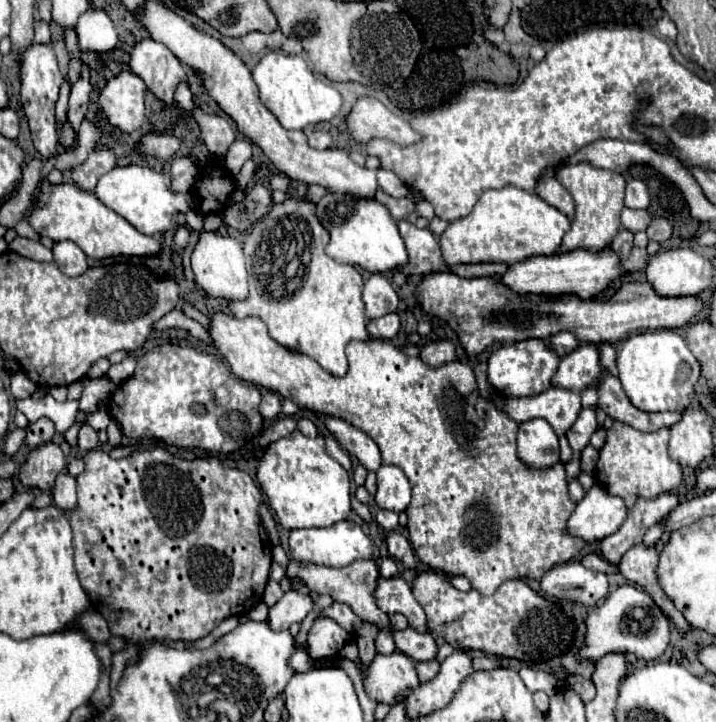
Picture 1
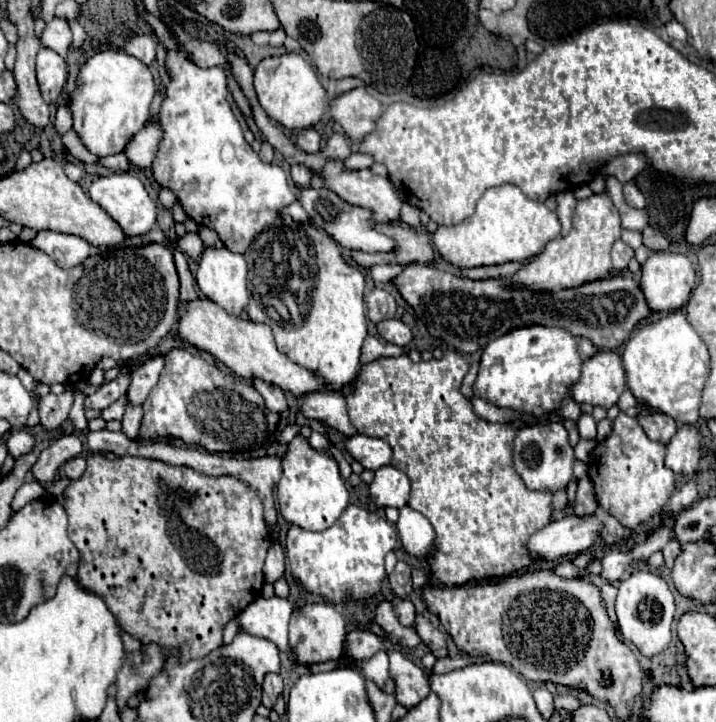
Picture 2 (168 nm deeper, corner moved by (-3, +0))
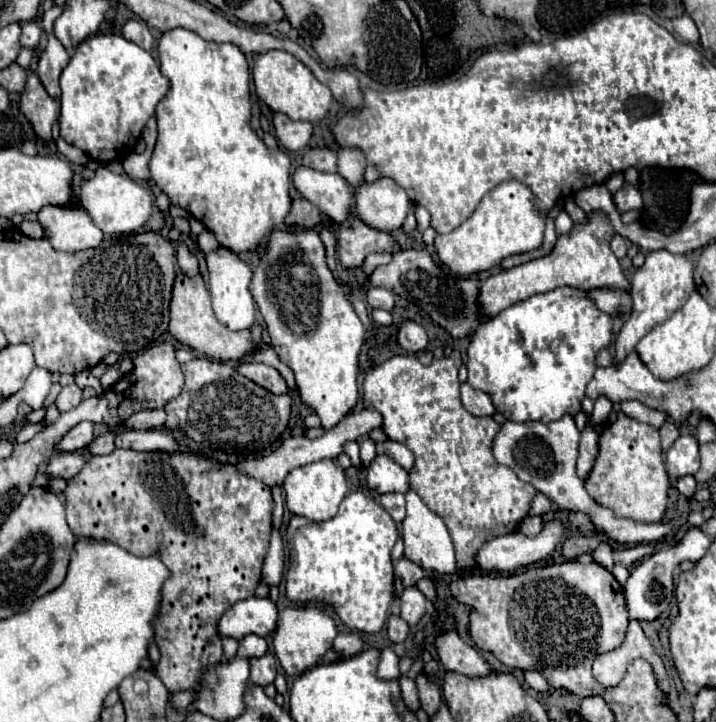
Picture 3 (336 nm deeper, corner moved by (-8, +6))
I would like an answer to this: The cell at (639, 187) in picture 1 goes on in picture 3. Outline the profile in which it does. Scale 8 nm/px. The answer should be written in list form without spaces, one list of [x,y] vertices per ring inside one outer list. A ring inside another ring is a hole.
[[[624,182],[624,186],[614,194],[614,202],[616,202],[616,208],[620,212],[626,212],[626,210],[640,210],[642,208],[642,194],[636,186]]]

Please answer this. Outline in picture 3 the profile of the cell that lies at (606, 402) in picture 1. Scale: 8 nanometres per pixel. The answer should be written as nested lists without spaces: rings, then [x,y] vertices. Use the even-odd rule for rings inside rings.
[[[666,420],[666,422],[660,426],[660,438],[662,438],[662,448],[664,448],[664,450],[668,450],[678,436],[680,436],[680,428],[676,426],[676,422]]]

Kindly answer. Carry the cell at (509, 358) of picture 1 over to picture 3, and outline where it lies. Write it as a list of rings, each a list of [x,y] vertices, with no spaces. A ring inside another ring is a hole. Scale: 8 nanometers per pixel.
[[[556,288],[546,294],[536,294],[528,300],[516,302],[502,310],[498,316],[482,324],[468,346],[468,384],[486,392],[496,410],[514,422],[552,422],[564,414],[576,416],[582,408],[580,402],[586,396],[586,386],[596,370],[596,352],[608,346],[612,340],[612,320],[600,312],[594,302],[586,298],[578,288]]]

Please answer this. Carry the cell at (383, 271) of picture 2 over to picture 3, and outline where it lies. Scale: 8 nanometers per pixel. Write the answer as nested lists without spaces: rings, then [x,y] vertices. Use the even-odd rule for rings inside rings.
[[[368,254],[368,258],[364,260],[364,266],[362,266],[362,270],[364,270],[364,274],[366,276],[370,276],[380,264],[384,266],[384,264],[388,264],[392,260],[392,256],[390,254]]]

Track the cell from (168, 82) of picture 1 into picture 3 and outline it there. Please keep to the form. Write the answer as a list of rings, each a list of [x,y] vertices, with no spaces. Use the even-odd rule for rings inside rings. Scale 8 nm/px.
[[[128,20],[124,26],[122,26],[122,36],[134,44],[138,44],[140,48],[144,50],[152,50],[152,44],[154,44],[154,38],[150,34],[150,28],[144,20]]]

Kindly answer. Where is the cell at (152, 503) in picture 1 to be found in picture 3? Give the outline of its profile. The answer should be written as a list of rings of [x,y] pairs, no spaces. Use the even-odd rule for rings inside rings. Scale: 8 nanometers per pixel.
[[[116,448],[108,456],[90,456],[82,472],[68,480],[64,496],[68,526],[78,538],[108,538],[140,556],[160,554],[170,576],[162,586],[160,610],[152,620],[154,640],[162,654],[156,664],[156,674],[160,674],[160,680],[172,692],[198,688],[202,668],[214,666],[224,658],[222,638],[216,630],[218,620],[236,602],[254,596],[254,590],[260,584],[262,562],[272,532],[274,502],[270,486],[238,474],[232,464],[206,460],[198,454],[136,452]]]

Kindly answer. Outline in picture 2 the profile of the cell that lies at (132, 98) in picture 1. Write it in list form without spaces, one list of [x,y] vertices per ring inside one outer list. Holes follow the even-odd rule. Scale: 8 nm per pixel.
[[[99,50],[83,66],[79,66],[77,86],[67,96],[67,106],[73,116],[73,132],[77,132],[83,146],[99,158],[119,154],[125,150],[127,142],[149,122],[149,106],[153,96],[155,96],[155,82],[149,68],[141,60],[123,50]]]

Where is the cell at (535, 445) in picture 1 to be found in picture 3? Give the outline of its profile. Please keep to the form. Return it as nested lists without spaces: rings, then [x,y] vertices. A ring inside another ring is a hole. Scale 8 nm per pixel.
[[[562,416],[560,420],[542,424],[542,422],[504,422],[500,432],[494,438],[494,456],[500,464],[512,468],[516,476],[528,484],[532,484],[538,492],[546,494],[560,508],[570,512],[586,514],[598,532],[604,532],[608,538],[620,544],[650,544],[660,542],[668,534],[672,534],[672,524],[656,522],[642,524],[630,518],[618,518],[610,508],[598,504],[584,488],[584,480],[576,474],[576,458],[578,458],[578,442],[580,432],[574,424],[572,416]]]

